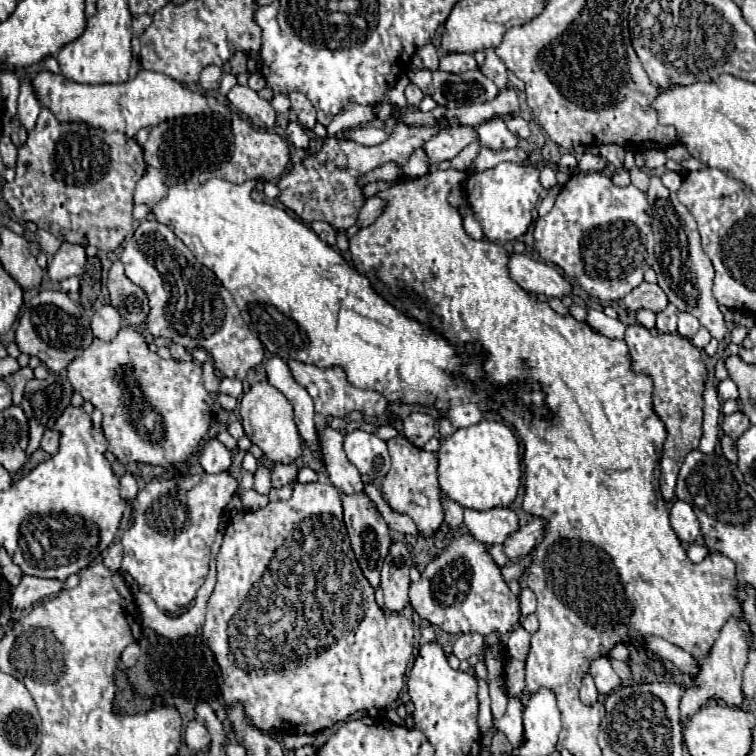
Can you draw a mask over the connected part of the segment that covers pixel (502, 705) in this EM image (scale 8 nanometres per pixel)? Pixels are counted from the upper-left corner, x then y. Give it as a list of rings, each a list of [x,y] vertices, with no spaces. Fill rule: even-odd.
[[[504,677],[494,679],[494,681],[490,683],[490,697],[492,697],[492,715],[494,715],[494,721],[496,721],[498,717],[504,715],[504,711],[506,711],[506,703],[508,703],[508,697],[500,691],[502,681],[504,681]]]

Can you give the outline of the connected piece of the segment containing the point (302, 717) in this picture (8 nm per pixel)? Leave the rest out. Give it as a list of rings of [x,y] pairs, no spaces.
[[[294,483],[288,501],[270,501],[264,509],[240,511],[224,531],[216,563],[218,581],[206,605],[202,637],[208,639],[222,669],[226,703],[242,705],[250,725],[268,733],[318,733],[358,711],[386,709],[398,699],[414,647],[412,621],[376,605],[374,589],[354,559],[342,519],[340,491],[334,485]]]

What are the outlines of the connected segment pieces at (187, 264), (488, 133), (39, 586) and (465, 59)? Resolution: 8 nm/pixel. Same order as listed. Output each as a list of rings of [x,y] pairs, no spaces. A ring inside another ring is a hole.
[[[146,219],[138,225],[132,239],[126,243],[120,261],[126,267],[128,279],[144,287],[150,301],[150,315],[146,329],[152,337],[166,337],[184,345],[188,351],[204,349],[222,377],[234,377],[244,381],[246,373],[264,359],[264,347],[256,339],[240,317],[240,311],[228,289],[218,277],[206,269],[192,251],[174,235],[174,231],[154,219]],[[142,251],[152,251],[142,253]],[[156,259],[156,267],[154,261]]]
[[[500,117],[482,123],[476,131],[482,147],[500,151],[500,149],[514,149],[518,145],[518,139],[508,131],[508,127]]]
[[[24,575],[20,585],[12,593],[10,605],[12,605],[12,609],[32,609],[38,601],[42,601],[44,597],[56,595],[62,589],[64,589],[64,581]]]
[[[444,53],[440,57],[440,71],[464,73],[470,69],[478,69],[478,65],[476,65],[476,59],[468,53]]]

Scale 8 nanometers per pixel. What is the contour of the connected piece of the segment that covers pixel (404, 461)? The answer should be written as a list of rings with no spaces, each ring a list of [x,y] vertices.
[[[398,435],[388,441],[392,467],[388,475],[382,481],[382,495],[386,495],[386,501],[390,507],[398,513],[406,513],[414,519],[418,531],[426,537],[430,537],[440,523],[444,521],[444,509],[442,509],[442,491],[436,479],[436,467],[438,467],[438,453],[430,453],[424,449],[418,449],[412,445],[404,435]]]

